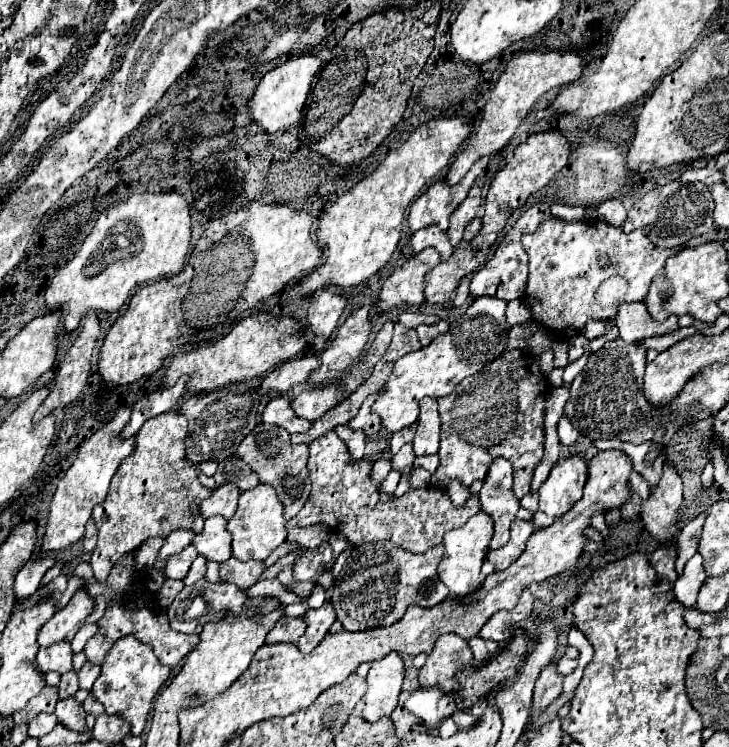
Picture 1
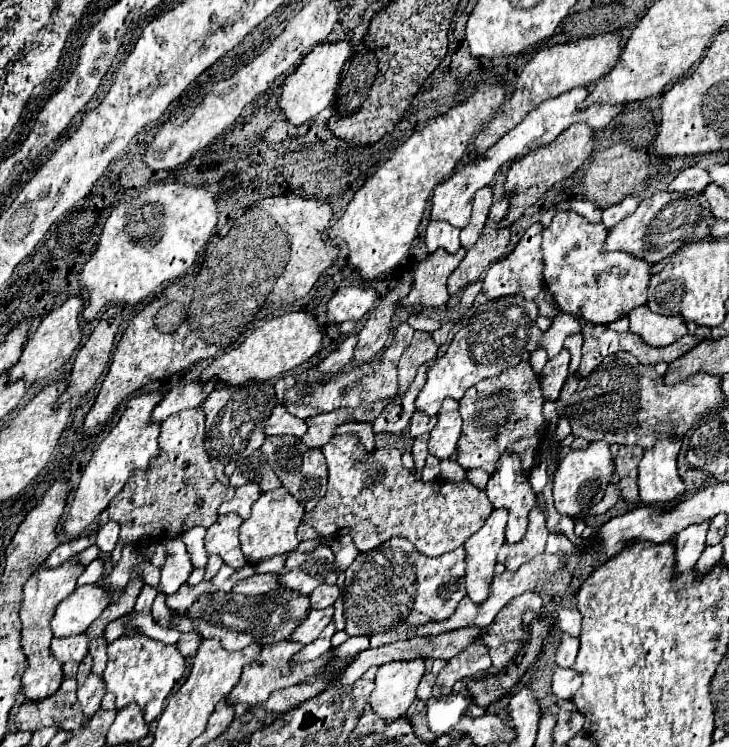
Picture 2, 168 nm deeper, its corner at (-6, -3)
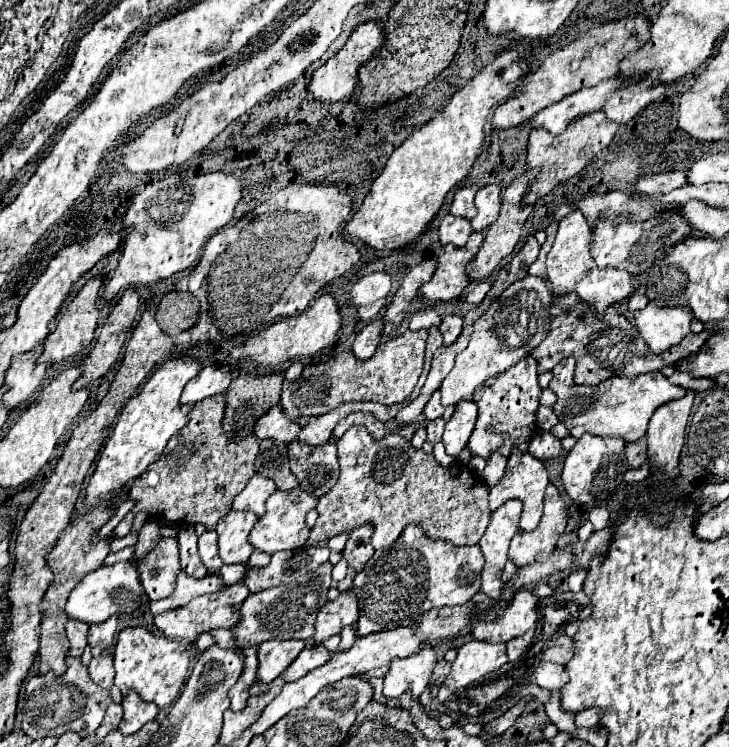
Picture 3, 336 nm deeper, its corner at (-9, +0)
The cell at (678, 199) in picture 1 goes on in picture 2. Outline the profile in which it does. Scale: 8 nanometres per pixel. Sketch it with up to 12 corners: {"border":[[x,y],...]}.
{"border":[[658,191],[606,251],[658,263],[710,237],[704,193]]}

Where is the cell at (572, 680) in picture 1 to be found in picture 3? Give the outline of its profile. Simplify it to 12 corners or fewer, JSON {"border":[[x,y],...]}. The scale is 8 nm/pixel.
{"border":[[587,708],[575,716],[575,726],[597,726],[601,708]]}

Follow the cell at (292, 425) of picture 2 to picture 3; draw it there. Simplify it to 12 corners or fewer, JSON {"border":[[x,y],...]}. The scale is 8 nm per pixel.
{"border":[[279,406],[255,422],[259,440],[291,442],[299,426],[289,422]]}

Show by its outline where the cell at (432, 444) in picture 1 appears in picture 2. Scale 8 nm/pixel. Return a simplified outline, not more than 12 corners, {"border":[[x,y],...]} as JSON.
{"border":[[446,399],[430,433],[428,453],[456,451],[462,419],[458,401]]}

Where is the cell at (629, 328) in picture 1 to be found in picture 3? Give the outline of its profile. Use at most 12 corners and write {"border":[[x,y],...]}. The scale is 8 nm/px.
{"border":[[687,306],[635,310],[639,334],[655,354],[689,334]]}

